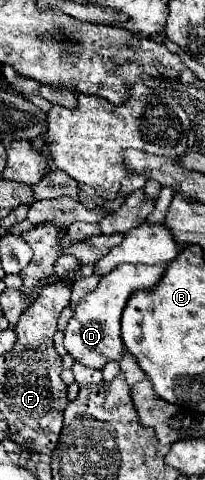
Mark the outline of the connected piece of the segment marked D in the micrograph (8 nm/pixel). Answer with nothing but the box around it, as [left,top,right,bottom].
[65,263,167,369]

